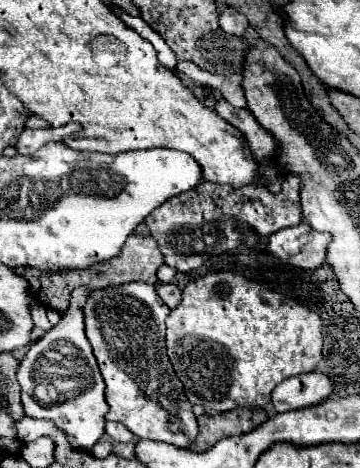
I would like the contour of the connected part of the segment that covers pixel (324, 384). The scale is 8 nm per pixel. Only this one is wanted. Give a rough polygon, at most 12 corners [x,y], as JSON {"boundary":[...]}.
{"boundary":[[328,375],[288,377],[272,391],[278,413],[334,397]]}

